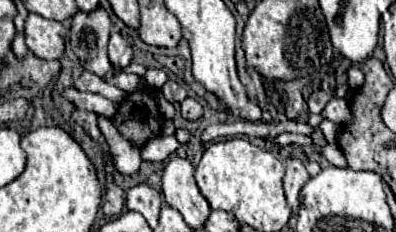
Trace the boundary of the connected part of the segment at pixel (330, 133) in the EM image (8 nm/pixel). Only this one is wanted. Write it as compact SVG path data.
M326 119L320 123L320 131L324 133L324 137L326 137L326 141L328 141L330 145L336 145L338 129L340 129L340 125L338 125L338 123L332 123L332 121L326 121Z

